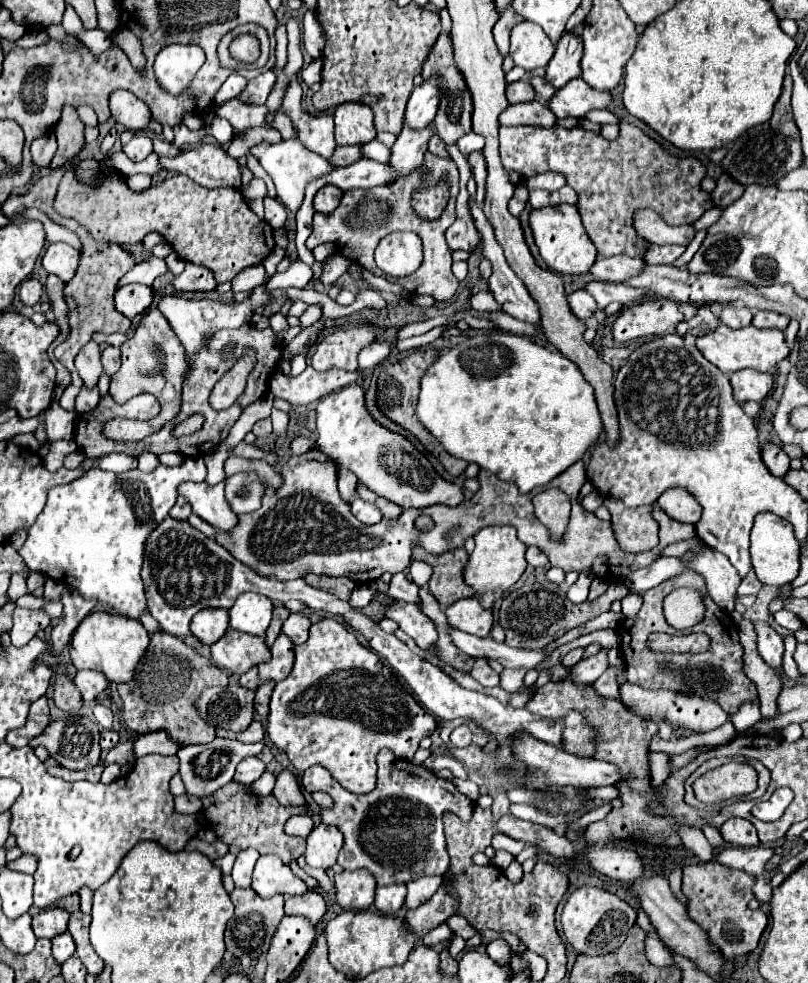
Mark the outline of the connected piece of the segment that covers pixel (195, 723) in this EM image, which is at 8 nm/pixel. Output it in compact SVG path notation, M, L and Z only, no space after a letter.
M153 632L151 644L141 656L135 676L131 682L117 684L121 696L121 724L139 734L165 732L169 738L181 746L205 744L215 738L215 732L207 732L207 724L197 716L195 700L207 686L227 686L227 672L213 666L197 650L187 646L181 638Z

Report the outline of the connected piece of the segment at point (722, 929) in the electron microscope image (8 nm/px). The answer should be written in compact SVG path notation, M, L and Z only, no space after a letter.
M719 862L687 864L683 868L681 892L687 896L689 916L709 934L709 940L721 948L723 956L733 962L735 956L749 954L757 948L759 938L767 926L767 916L763 910L749 910L747 904L751 894L753 878L747 872L721 866Z

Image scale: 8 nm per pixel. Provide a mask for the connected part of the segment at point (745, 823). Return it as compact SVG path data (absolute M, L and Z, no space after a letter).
M731 818L719 828L725 842L733 846L759 846L755 826L745 818Z

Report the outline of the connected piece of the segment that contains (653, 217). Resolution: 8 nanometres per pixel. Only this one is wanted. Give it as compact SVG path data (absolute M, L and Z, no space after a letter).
M641 210L635 216L633 228L637 230L637 236L649 240L651 244L683 244L687 246L693 236L693 226L669 226L651 210Z

